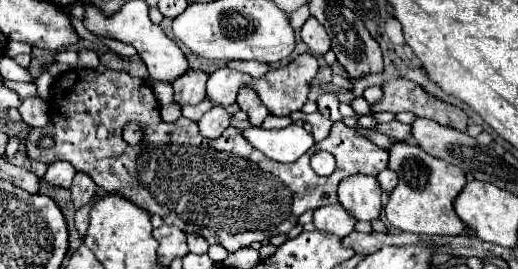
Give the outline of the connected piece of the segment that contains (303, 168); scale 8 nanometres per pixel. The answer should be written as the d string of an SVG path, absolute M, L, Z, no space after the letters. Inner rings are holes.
M85 67L71 69L53 81L53 105L49 113L49 125L45 129L29 129L25 139L25 153L31 161L43 161L43 163L67 161L77 171L87 173L103 191L109 193L117 191L125 199L145 209L147 213L161 215L161 219L167 225L179 227L183 233L201 235L209 243L223 245L229 253L241 247L249 247L255 241L261 243L265 239L271 239L273 235L289 233L297 225L301 213L337 203L337 185L341 179L355 173L379 175L387 167L387 157L389 157L385 149L377 147L367 137L363 137L357 129L347 127L343 121L333 123L329 137L323 141L323 151L329 151L337 161L335 171L327 177L317 175L309 165L309 159L317 149L319 145L313 145L295 163L279 163L265 157L251 143L247 143L235 127L225 129L225 133L217 139L205 139L201 137L195 121L181 117L175 123L165 123L159 117L159 103L147 81L139 77L131 77L121 71L105 69L97 73L95 69L85 69ZM129 121L143 123L145 127L143 147L131 147L123 141L121 131L123 125ZM49 131L55 135L55 147L39 149L37 139ZM307 185L313 185L315 191L309 193L305 189Z

